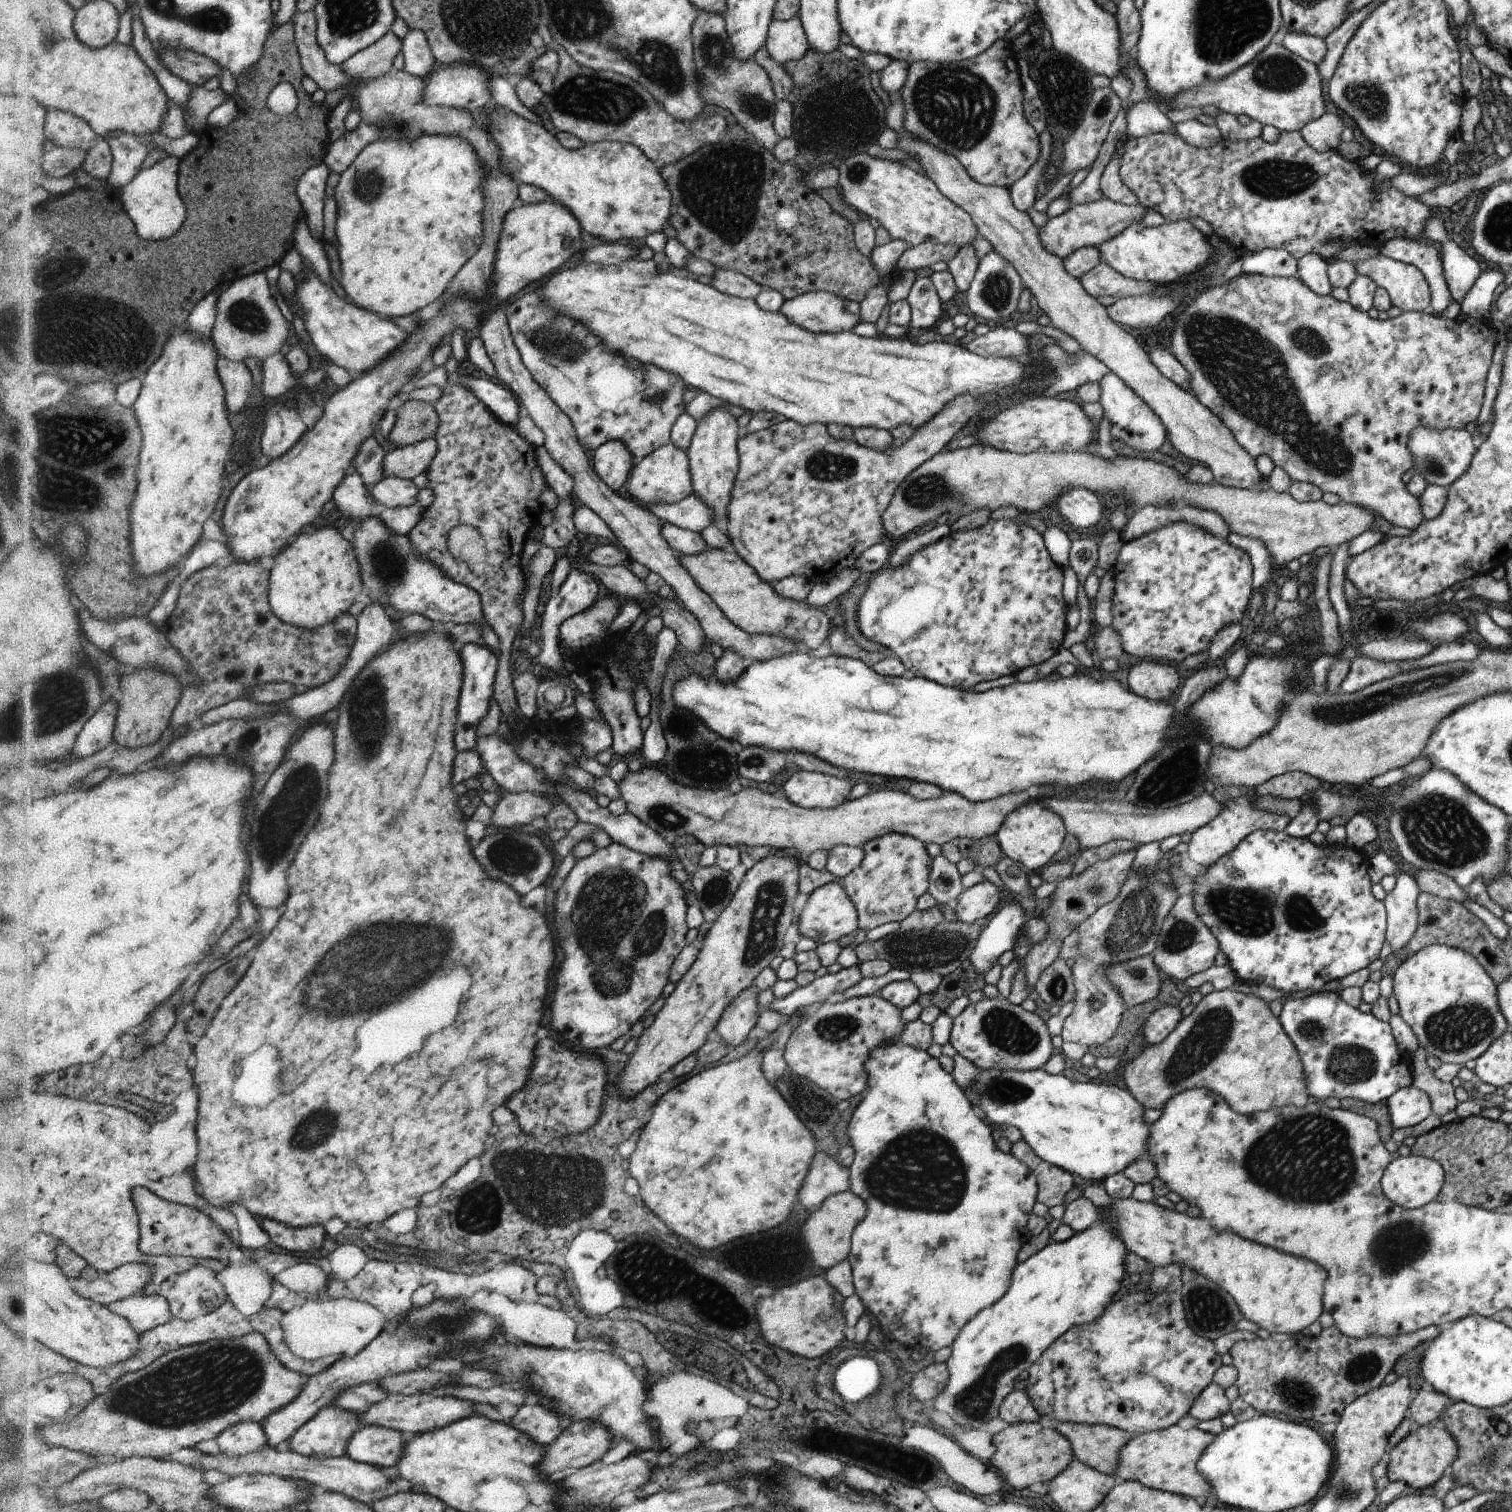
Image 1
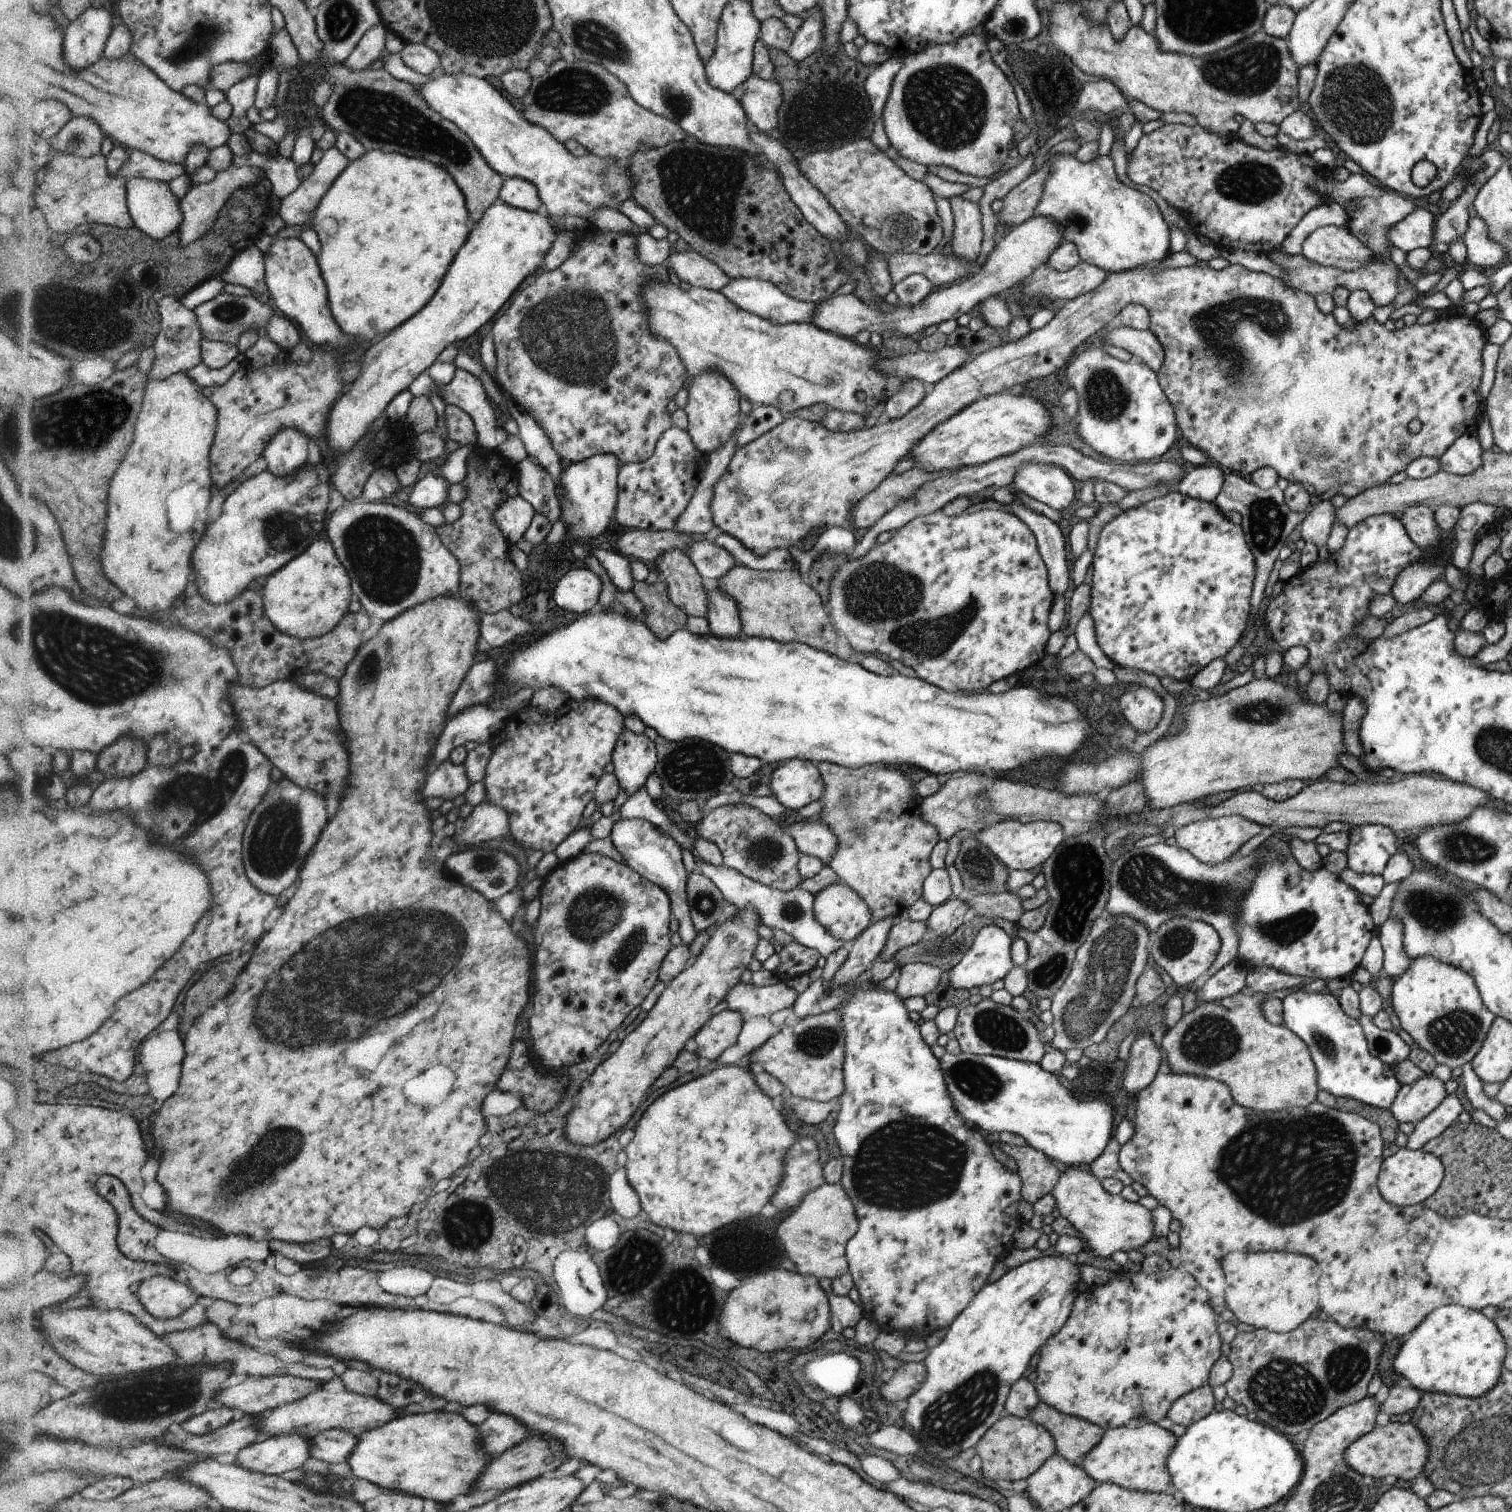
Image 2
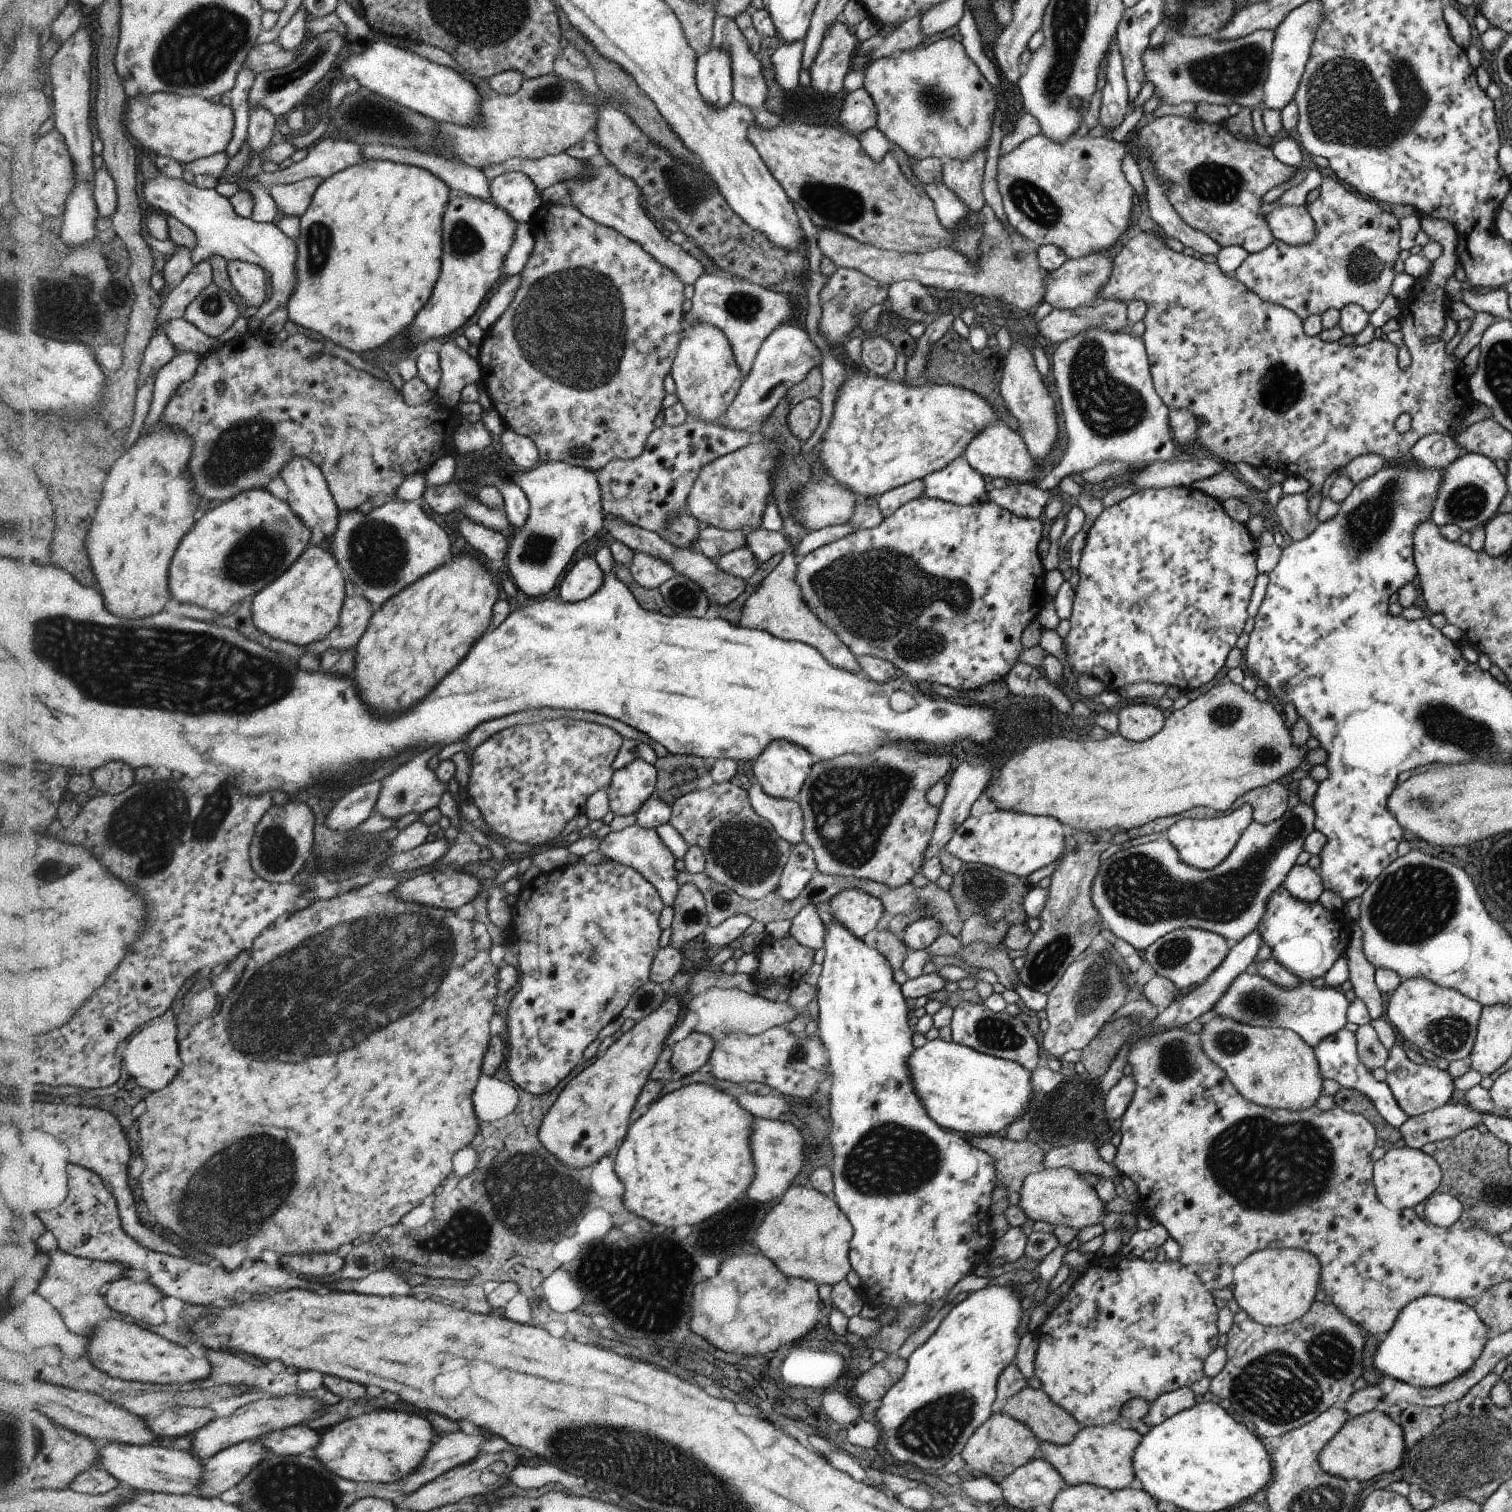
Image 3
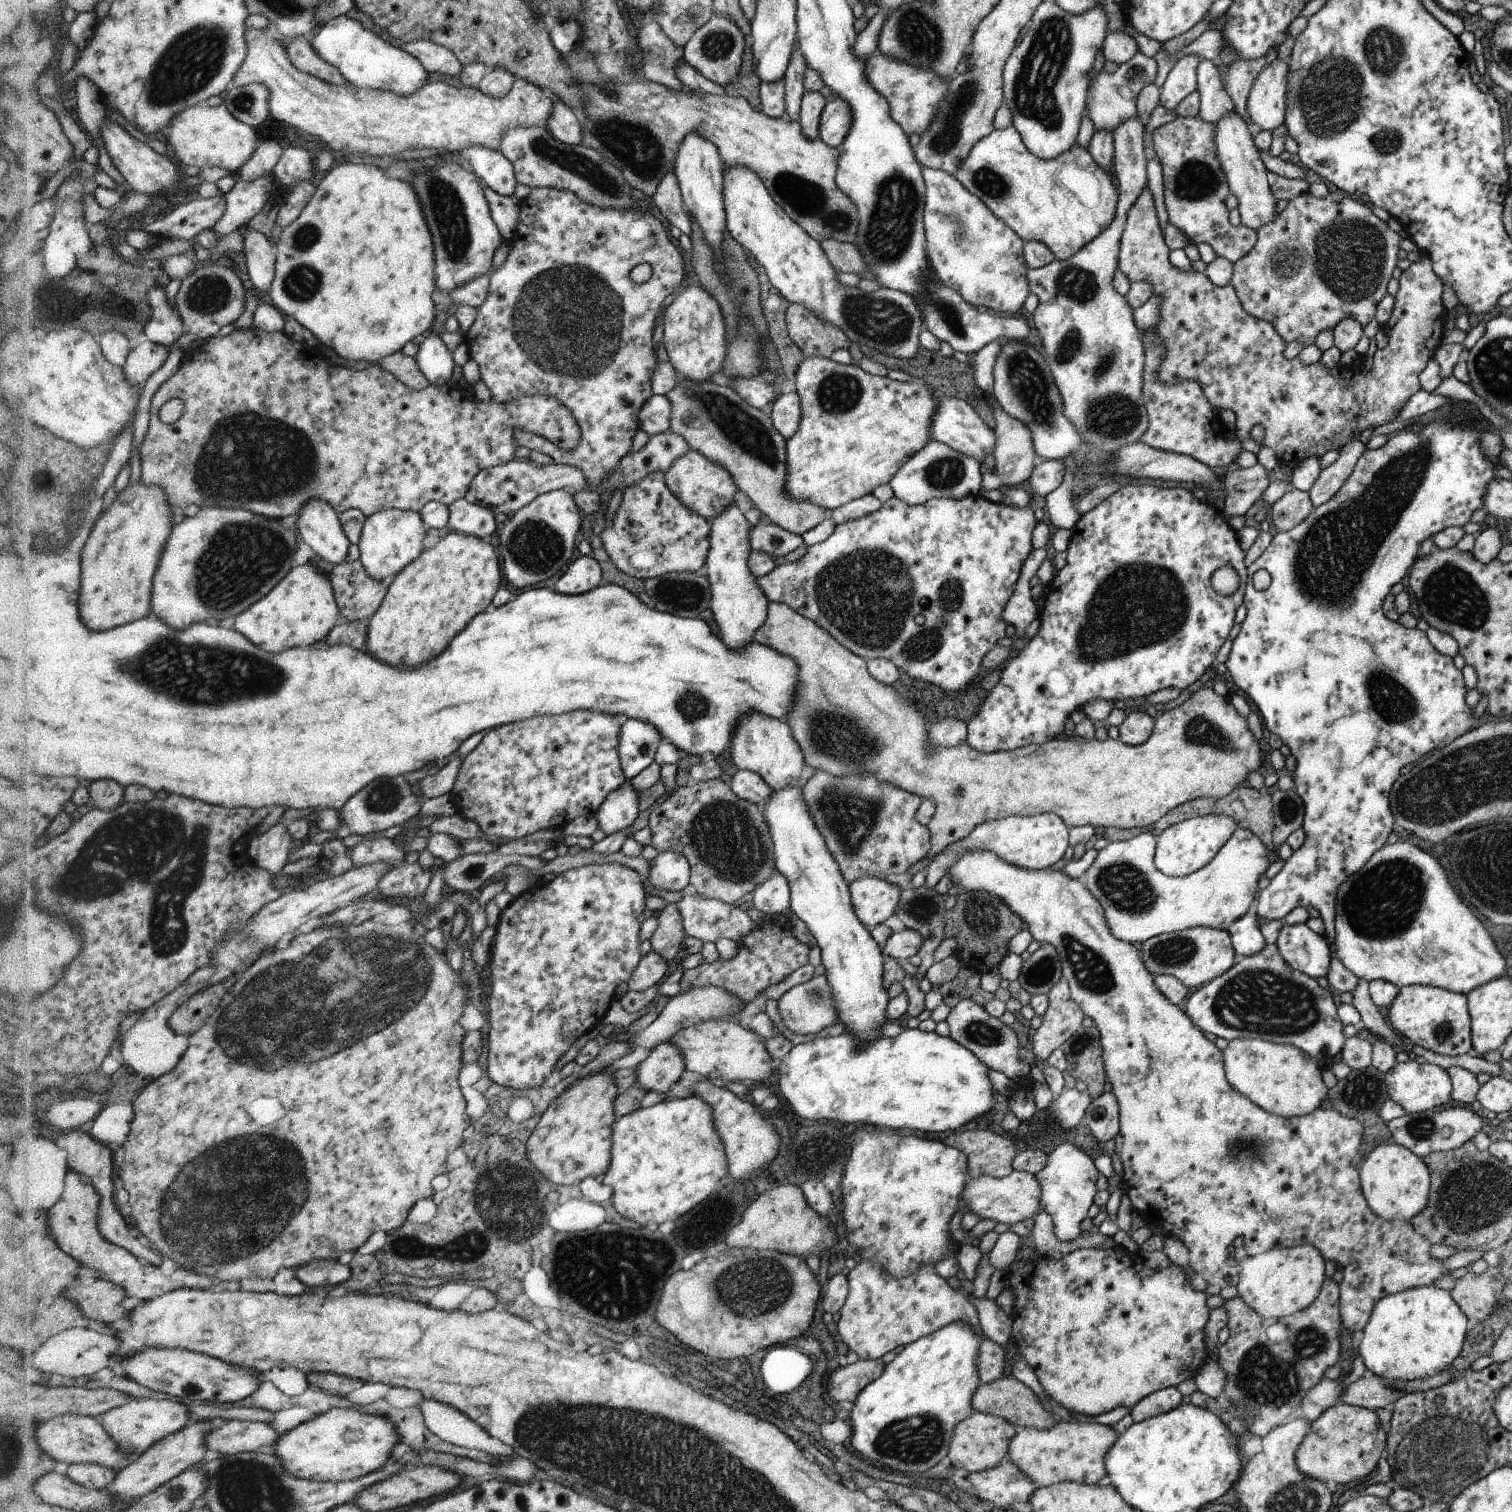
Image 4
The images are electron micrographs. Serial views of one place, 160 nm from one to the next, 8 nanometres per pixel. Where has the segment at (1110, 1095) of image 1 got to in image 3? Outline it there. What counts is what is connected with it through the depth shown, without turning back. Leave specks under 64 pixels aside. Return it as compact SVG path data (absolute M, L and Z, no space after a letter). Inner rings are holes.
M936 1038L920 1048L914 1048L909 1066L910 1074L913 1075L914 1094L929 1111L930 1118L946 1130L982 1136L1000 1135L1014 1125L1018 1118L1024 1119L1028 1114L1031 1123L1037 1116L1037 1109L1032 1106L1033 1072L1018 1062Z

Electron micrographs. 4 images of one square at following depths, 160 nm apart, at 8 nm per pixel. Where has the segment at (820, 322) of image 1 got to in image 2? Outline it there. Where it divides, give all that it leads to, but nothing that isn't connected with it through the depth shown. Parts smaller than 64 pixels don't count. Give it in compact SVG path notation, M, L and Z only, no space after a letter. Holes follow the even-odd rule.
M1033 216L1013 229L999 242L996 242L994 250L988 254L982 268L976 269L961 282L939 288L912 308L899 305L885 309L870 308L854 294L832 296L828 300L820 301L812 322L818 329L852 339L858 332L864 330L878 334L888 331L894 332L898 336L903 334L910 337L915 333L922 333L929 326L939 326L940 322L957 320L963 314L971 313L976 305L991 295L1010 293L1016 284L1020 284L1022 280L1026 280L1030 276L1032 270L1036 270L1042 264L1047 264L1052 252L1063 244L1062 226L1058 226L1052 220L1042 218L1042 216Z

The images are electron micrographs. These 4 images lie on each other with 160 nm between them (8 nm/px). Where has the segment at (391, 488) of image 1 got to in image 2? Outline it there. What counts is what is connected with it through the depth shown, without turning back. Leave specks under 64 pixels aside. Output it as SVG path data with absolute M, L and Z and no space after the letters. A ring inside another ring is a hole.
M423 467L422 476L409 494L409 505L414 509L445 508L452 504L448 500L450 482L438 476L438 468Z

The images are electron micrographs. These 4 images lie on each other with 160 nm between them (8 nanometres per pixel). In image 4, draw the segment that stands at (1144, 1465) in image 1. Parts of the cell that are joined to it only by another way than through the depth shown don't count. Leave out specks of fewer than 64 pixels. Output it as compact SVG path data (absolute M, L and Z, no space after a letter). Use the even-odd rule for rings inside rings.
M1080 1420L1072 1423L1057 1422L1055 1427L1041 1431L1033 1428L1017 1427L1017 1436L1013 1438L1012 1445L1009 1446L1008 1458L1016 1466L1019 1466L1021 1471L1026 1473L1037 1486L1049 1487L1056 1483L1069 1482L1096 1485L1100 1482L1106 1482L1109 1478L1105 1458L1115 1445L1118 1437L1114 1427L1092 1420Z

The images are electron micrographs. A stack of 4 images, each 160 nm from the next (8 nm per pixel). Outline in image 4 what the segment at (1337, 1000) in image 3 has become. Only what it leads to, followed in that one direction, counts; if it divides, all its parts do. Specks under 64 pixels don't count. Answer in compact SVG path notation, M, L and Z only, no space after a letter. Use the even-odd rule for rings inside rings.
M1266 945L1265 949L1253 957L1244 957L1233 964L1224 974L1210 980L1196 990L1188 1002L1185 1013L1197 1026L1218 1038L1251 1038L1297 1046L1315 1060L1322 1057L1340 1057L1345 1039L1342 1021L1337 1013L1337 1006L1332 999L1334 992L1323 988L1318 981L1303 972L1294 970L1280 956L1278 947Z

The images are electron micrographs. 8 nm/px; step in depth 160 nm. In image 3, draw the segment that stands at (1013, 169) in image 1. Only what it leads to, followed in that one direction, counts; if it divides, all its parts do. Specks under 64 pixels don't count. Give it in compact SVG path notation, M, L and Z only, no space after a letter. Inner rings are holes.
M942 38L922 50L898 51L897 54L878 58L866 68L863 86L876 104L876 128L908 157L912 156L916 160L929 157L966 160L976 150L982 150L990 144L996 94L978 66L970 60L964 46L954 38Z

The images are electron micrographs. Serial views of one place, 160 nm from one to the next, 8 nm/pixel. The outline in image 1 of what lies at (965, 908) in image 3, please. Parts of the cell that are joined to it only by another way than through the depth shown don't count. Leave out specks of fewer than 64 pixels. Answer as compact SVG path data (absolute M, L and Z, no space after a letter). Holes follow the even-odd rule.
M996 833L981 839L962 837L956 843L962 858L972 861L978 866L978 870L984 870L985 867L996 868L996 862L1004 858Z

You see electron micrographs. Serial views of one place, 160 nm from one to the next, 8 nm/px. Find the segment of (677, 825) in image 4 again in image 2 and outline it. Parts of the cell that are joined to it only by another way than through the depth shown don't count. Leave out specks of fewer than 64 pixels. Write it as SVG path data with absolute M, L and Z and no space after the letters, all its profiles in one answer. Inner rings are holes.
M735 803L702 813L702 819L690 826L690 832L697 838L708 840L722 852L723 865L738 870L742 876L762 885L789 892L800 888L802 876L798 872L798 862L802 854L798 851L796 840L792 839L778 823L758 808L749 804Z

